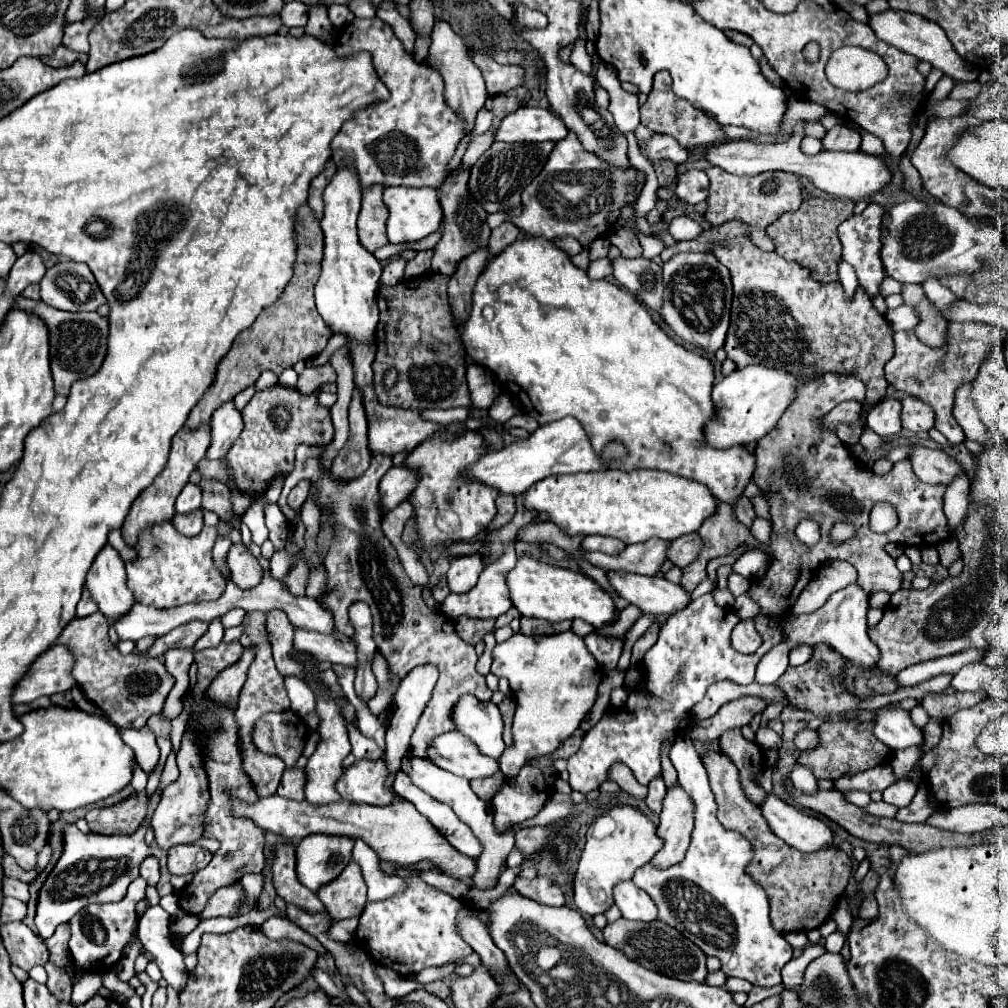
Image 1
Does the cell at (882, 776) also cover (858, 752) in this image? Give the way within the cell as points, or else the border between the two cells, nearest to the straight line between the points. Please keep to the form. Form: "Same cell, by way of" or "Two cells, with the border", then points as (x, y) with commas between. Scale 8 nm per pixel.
Two cells, with the border (834, 780), (840, 779), (843, 775), (850, 772), (866, 771), (872, 769), (873, 767), (881, 766), (882, 764), (890, 762)

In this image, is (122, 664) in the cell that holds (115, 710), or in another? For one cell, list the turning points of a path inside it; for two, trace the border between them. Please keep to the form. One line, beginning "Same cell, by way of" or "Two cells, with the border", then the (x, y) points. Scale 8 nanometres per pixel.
Same cell, by way of (121, 687)

